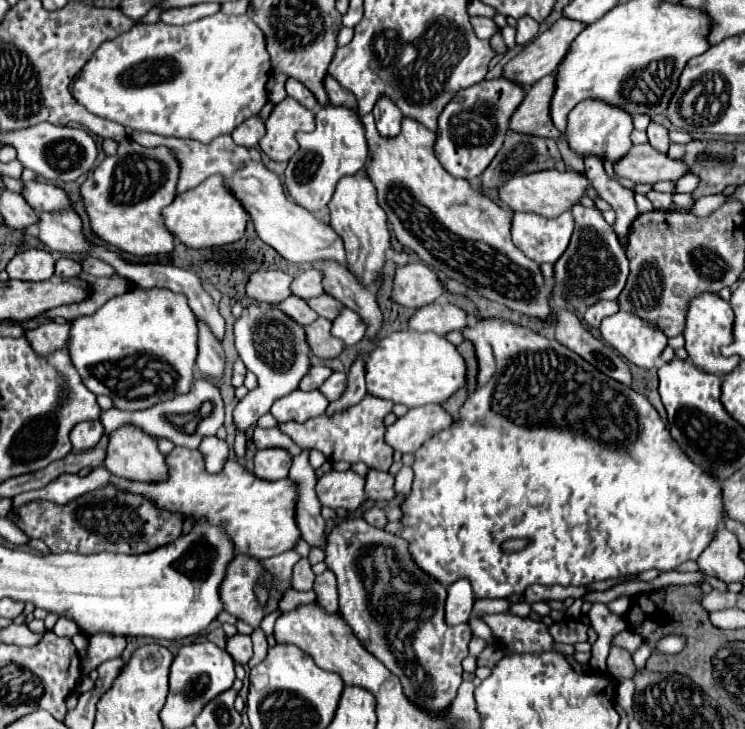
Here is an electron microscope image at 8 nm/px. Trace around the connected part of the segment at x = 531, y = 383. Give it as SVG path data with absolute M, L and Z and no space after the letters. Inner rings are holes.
M480 318L474 328L462 330L464 340L470 340L476 350L476 360L480 366L478 374L478 386L476 392L468 396L468 400L458 410L458 416L454 418L452 426L448 430L440 430L440 434L434 434L420 450L414 452L414 482L410 494L400 504L402 510L402 530L398 536L402 536L408 542L408 550L412 554L412 560L420 570L424 570L430 578L440 582L444 588L454 584L456 580L466 578L472 584L474 598L508 598L512 594L524 594L524 590L530 584L542 584L542 586L586 586L590 582L606 580L606 578L620 578L634 572L644 572L650 568L658 568L662 572L674 570L686 560L696 560L700 552L708 546L712 540L712 534L718 530L724 518L724 506L722 506L722 488L720 482L714 480L710 474L706 474L702 468L698 468L672 440L670 432L662 424L658 412L652 408L652 404L636 394L632 388L608 378L600 370L596 370L592 364L582 360L578 354L568 350L556 340L550 340L542 334L532 332L530 328L524 328L520 324L514 324L510 320L500 318ZM514 538L530 538L530 544L524 550L518 552L504 552L500 546L506 540Z

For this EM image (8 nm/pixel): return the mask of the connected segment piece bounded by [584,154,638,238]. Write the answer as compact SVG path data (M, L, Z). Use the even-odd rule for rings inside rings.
M588 154L588 158L584 158L584 166L586 166L586 178L590 180L598 198L608 202L610 208L616 212L616 220L612 224L616 236L618 238L626 236L634 218L638 216L634 194L604 172L600 158L592 158L592 154Z

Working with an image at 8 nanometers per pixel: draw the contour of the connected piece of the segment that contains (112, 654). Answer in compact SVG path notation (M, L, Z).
M98 632L90 638L88 656L86 656L86 662L82 662L84 672L88 674L90 670L98 668L102 662L114 660L114 658L120 658L120 656L122 656L122 636Z

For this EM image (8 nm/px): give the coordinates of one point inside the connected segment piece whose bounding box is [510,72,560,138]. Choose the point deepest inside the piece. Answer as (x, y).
(529, 119)

